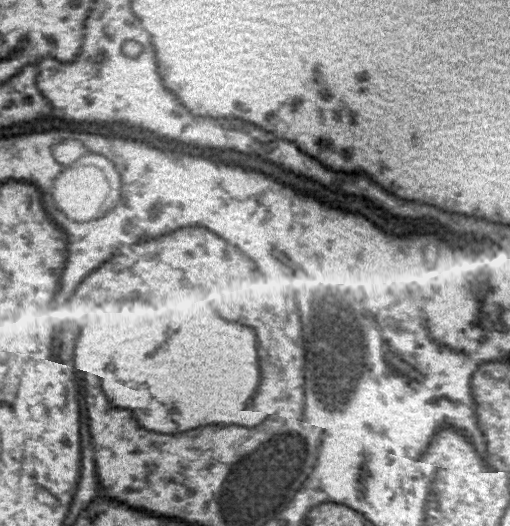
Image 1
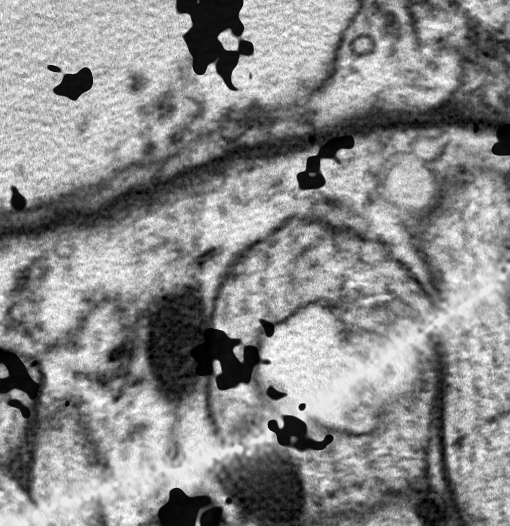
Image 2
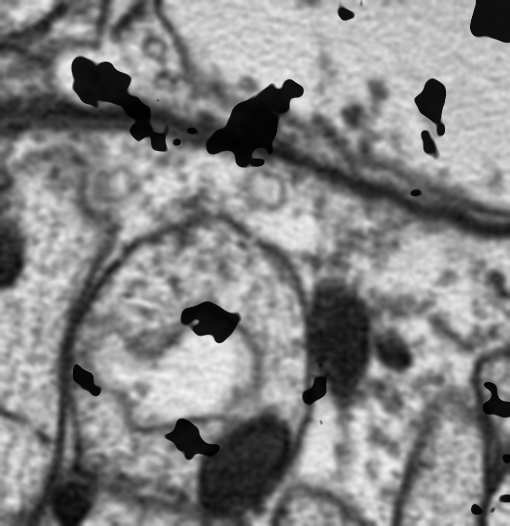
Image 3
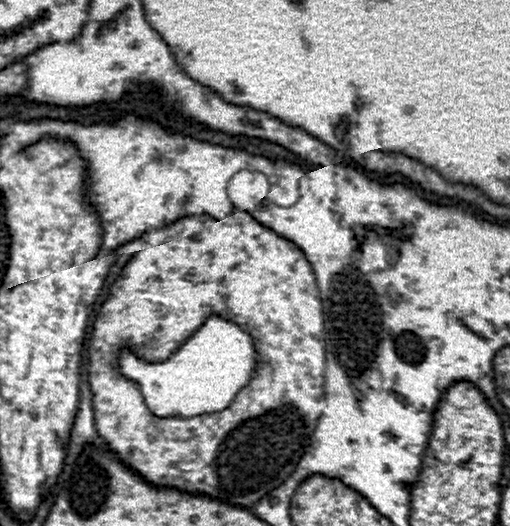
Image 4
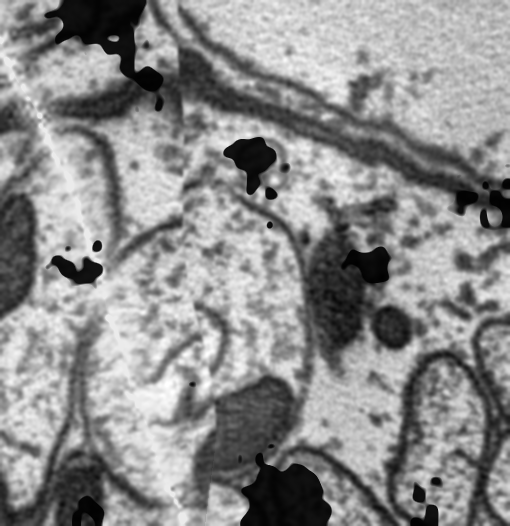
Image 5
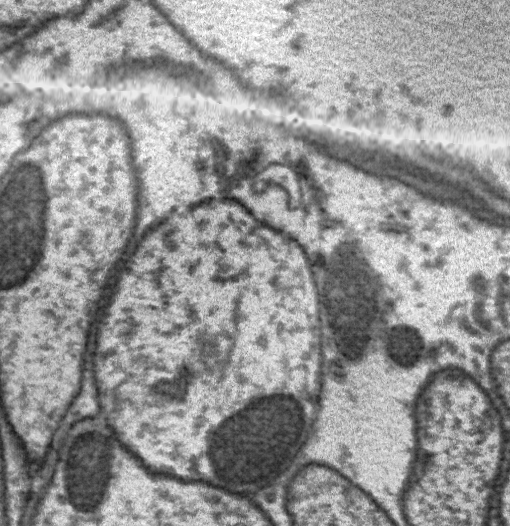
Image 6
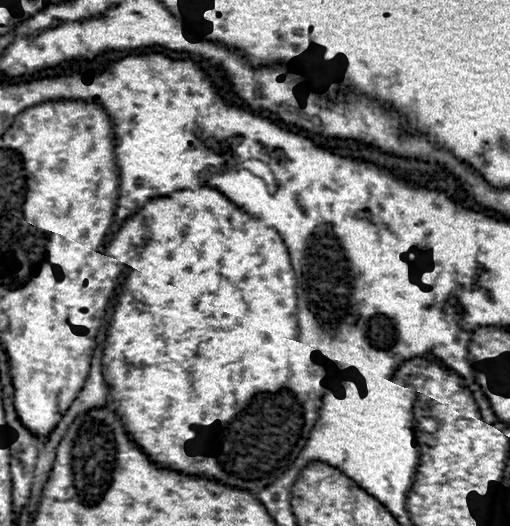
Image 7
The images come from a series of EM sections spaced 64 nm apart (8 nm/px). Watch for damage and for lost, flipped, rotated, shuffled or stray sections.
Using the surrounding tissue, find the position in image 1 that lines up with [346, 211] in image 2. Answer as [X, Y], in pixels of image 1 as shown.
[148, 214]

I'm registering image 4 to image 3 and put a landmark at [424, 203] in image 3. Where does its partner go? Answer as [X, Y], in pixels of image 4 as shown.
[439, 198]

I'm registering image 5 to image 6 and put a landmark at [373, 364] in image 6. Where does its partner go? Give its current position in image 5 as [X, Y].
[360, 341]

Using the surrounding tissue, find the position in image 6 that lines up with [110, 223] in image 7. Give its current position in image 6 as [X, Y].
[134, 230]

